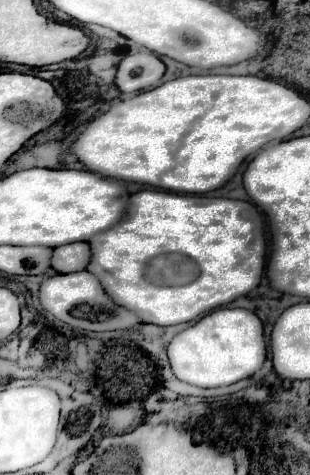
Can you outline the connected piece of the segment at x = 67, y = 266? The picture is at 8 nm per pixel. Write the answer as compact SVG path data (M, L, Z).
M74 242L66 246L58 246L52 250L52 268L60 274L80 272L90 262L90 246L86 242Z

